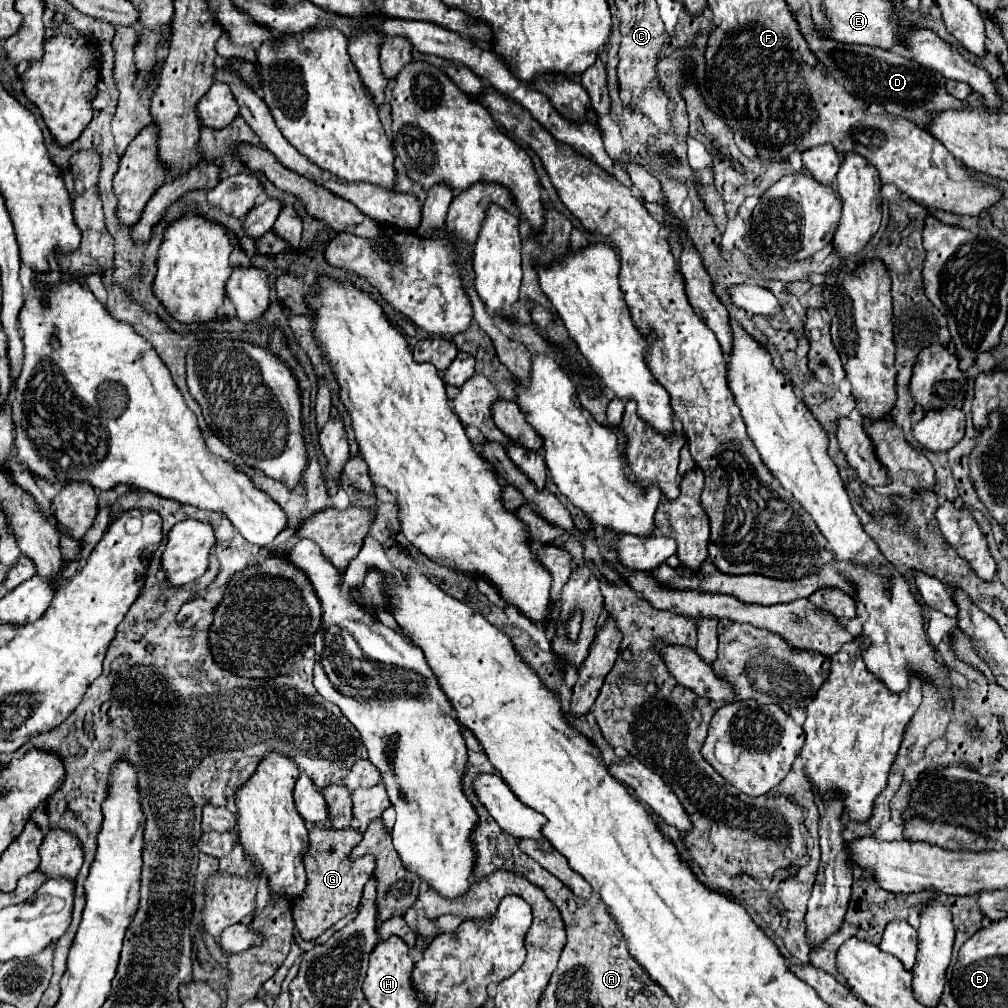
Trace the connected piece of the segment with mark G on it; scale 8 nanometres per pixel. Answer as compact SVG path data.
M313 826L309 830L309 850L305 854L305 870L309 884L305 892L291 902L293 922L303 940L319 938L325 930L329 930L347 914L355 912L355 908L359 906L363 886L369 882L375 868L373 856L361 856L357 860L349 858L351 850L359 844L359 840L361 834L355 832L353 828L335 830Z

